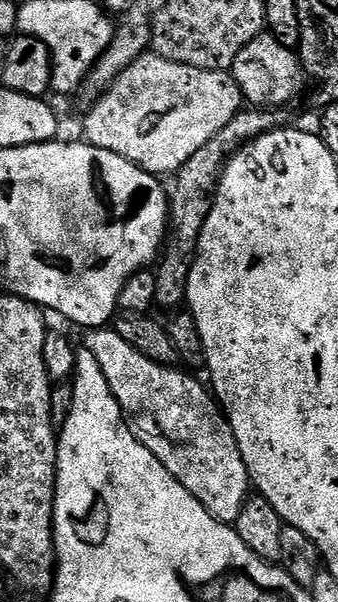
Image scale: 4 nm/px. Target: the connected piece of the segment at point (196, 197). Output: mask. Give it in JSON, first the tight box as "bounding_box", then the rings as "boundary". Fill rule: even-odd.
{"bounding_box":[154,108,270,311],"boundary":[[[248,108],[236,114],[234,120],[230,120],[230,124],[226,124],[226,128],[222,128],[222,132],[214,136],[214,140],[210,140],[210,144],[198,148],[198,152],[194,152],[194,156],[190,156],[190,160],[186,160],[186,164],[182,164],[182,168],[178,168],[175,174],[171,175],[172,186],[167,187],[170,229],[166,235],[162,257],[154,270],[156,276],[154,296],[159,309],[175,311],[185,305],[188,269],[193,262],[200,233],[204,230],[204,220],[212,210],[212,199],[216,196],[216,188],[220,184],[224,167],[241,146],[248,145],[261,134],[267,134],[270,129],[269,123],[256,122],[255,113],[257,114],[255,109]]]}

